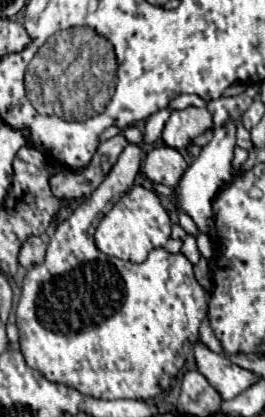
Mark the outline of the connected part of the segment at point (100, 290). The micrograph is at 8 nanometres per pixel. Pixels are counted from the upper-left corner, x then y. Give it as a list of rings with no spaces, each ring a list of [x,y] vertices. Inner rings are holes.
[[[128,144],[112,166],[104,182],[90,200],[82,202],[68,220],[56,226],[42,264],[24,276],[22,296],[16,308],[16,326],[20,330],[20,350],[26,364],[40,370],[52,382],[64,382],[80,394],[116,400],[148,400],[170,388],[172,378],[184,366],[192,344],[198,340],[200,322],[208,310],[204,288],[196,282],[192,264],[182,254],[170,254],[156,248],[142,264],[124,262],[102,254],[94,246],[94,230],[104,214],[128,192],[142,162],[142,144]]]

